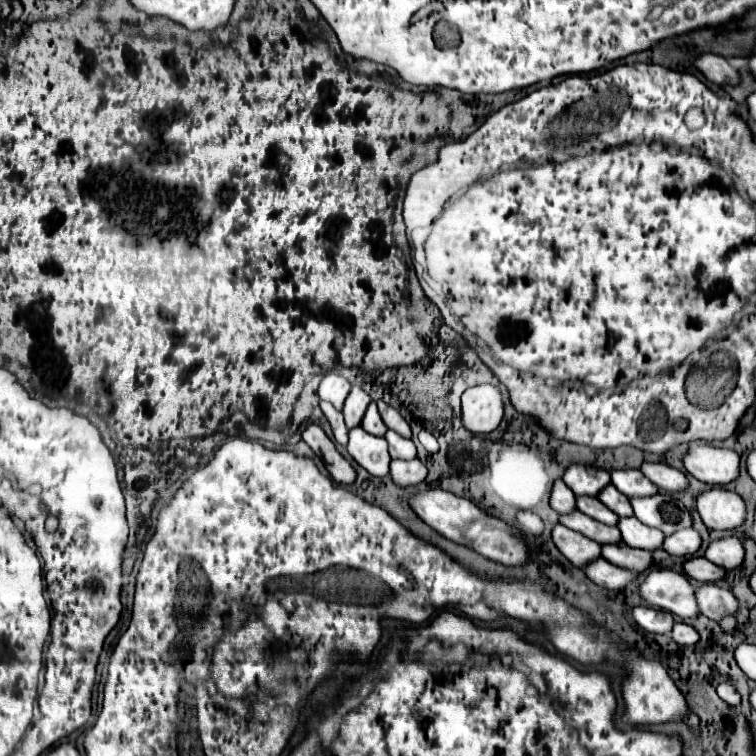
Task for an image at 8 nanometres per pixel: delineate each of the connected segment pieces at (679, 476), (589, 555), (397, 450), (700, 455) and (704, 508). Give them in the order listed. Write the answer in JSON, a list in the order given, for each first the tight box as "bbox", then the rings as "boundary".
[{"bbox":[641,462,689,492],"boundary":[[[643,462],[641,470],[653,484],[657,484],[665,492],[681,492],[681,490],[689,488],[687,474],[683,474],[681,470],[675,470],[675,468],[667,466],[667,464]]]},{"bbox":[553,524,601,568],"boundary":[[[557,524],[553,528],[553,542],[561,550],[561,554],[577,568],[601,558],[601,544],[589,540],[581,532],[575,532],[563,524]]]},{"bbox":[385,430,417,460],"boundary":[[[387,430],[387,434],[385,434],[385,440],[389,442],[389,454],[391,454],[391,458],[413,460],[413,458],[417,456],[417,450],[415,450],[415,444],[413,444],[413,440],[399,438],[399,434],[397,434],[397,432],[393,432],[393,430]]]},{"bbox":[683,442,739,486],"boundary":[[[695,442],[683,458],[687,472],[711,486],[725,486],[739,478],[739,454],[727,448],[715,448],[705,442]]]},{"bbox":[697,488,745,530],"boundary":[[[711,488],[697,496],[697,510],[711,530],[733,530],[745,522],[745,502],[725,488]]]}]

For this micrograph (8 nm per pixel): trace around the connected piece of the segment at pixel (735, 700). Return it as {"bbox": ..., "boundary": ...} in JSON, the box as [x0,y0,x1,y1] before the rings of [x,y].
{"bbox":[717,682,741,706],"boundary":[[[729,682],[719,684],[719,686],[717,686],[717,694],[719,694],[727,704],[731,704],[731,706],[739,706],[739,704],[741,704],[739,692],[737,692]]]}

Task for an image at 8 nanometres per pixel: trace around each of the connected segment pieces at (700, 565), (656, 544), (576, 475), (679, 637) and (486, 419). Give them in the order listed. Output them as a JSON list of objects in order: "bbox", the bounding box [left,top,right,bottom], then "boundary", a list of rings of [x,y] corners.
[{"bbox":[683,558,727,582],"boundary":[[[693,558],[693,560],[687,560],[685,566],[683,566],[685,574],[693,580],[699,580],[699,582],[719,582],[725,578],[727,570],[709,562],[707,558]]]},{"bbox":[619,518,665,550],"boundary":[[[621,518],[619,522],[619,530],[623,534],[623,542],[631,548],[645,548],[645,550],[659,550],[663,546],[665,534],[657,528],[649,528],[641,522],[637,522],[637,518]]]},{"bbox":[563,464,611,496],"boundary":[[[573,464],[565,470],[563,482],[575,492],[575,496],[597,496],[605,486],[611,484],[607,470]]]},{"bbox":[671,622,699,644],"boundary":[[[677,622],[675,626],[673,626],[673,632],[671,632],[671,636],[673,636],[673,640],[677,642],[677,644],[697,644],[699,642],[699,632],[693,628],[693,626],[689,626],[689,624],[685,624],[685,622]]]},{"bbox":[461,384,503,434],"boundary":[[[481,384],[465,390],[461,396],[461,422],[473,434],[493,432],[503,418],[503,400],[499,388]]]}]

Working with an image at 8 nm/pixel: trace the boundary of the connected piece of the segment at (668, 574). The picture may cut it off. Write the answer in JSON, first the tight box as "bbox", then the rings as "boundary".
{"bbox":[639,570,701,620],"boundary":[[[651,570],[639,586],[641,596],[655,608],[667,610],[683,620],[697,618],[701,612],[695,600],[693,584],[673,570]]]}

